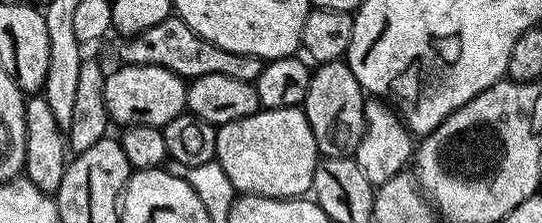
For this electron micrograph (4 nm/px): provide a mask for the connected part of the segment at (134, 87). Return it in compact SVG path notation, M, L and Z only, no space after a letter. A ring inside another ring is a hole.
M155 65L118 66L118 71L110 70L105 77L103 97L107 113L114 124L121 123L126 127L159 127L163 128L185 110L186 80Z

